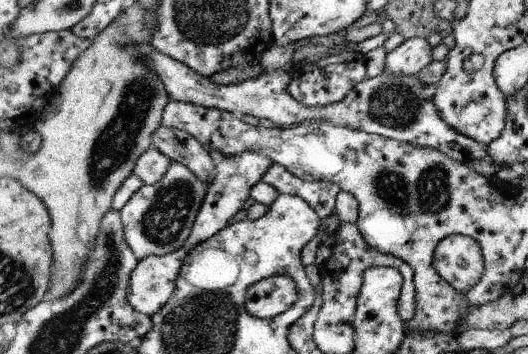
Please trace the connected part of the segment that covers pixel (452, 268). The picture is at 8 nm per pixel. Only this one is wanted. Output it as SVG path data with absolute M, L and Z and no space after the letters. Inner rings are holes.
M447 236L434 252L434 268L459 294L475 288L483 266L481 245L468 236Z

